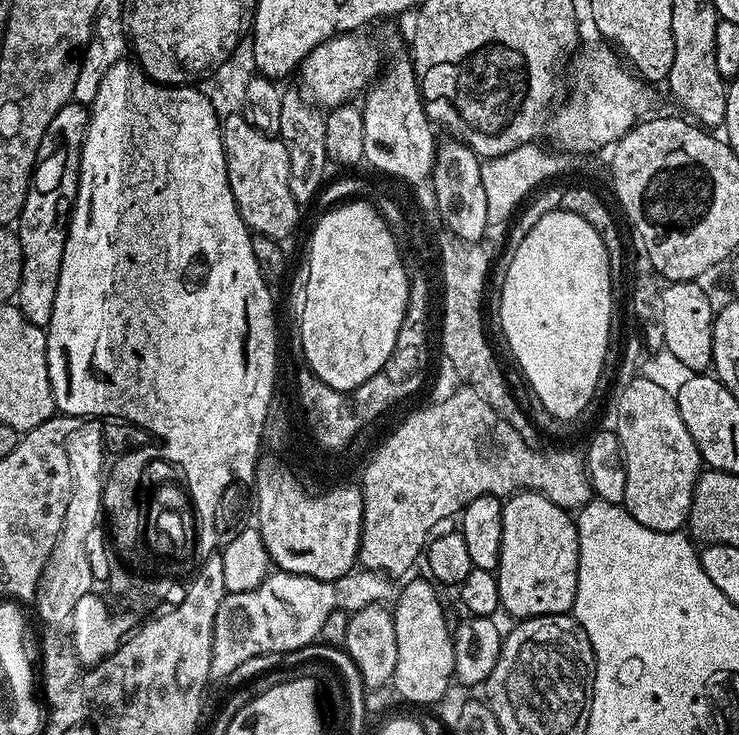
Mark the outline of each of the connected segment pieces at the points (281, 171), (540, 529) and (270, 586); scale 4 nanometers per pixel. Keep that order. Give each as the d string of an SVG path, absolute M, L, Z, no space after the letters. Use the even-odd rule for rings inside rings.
M242 114L224 116L220 137L224 143L224 157L230 190L238 206L238 214L257 236L269 236L281 242L296 228L300 220L301 205L290 194L290 154L279 135L267 136L254 130Z
M523 490L513 492L503 505L502 550L500 564L495 570L501 609L516 616L512 618L571 613L578 586L578 530L569 509L560 508L542 494Z
M353 570L335 583L330 580L299 576L293 572L269 571L268 577L258 586L254 586L254 590L227 593L224 601L218 606L216 622L213 625L211 675L228 676L231 672L238 671L247 660L256 660L259 656L272 656L275 652L296 654L300 648L308 646L319 637L322 622L326 622L326 617L335 608L341 607L351 614L371 604L384 604L393 599L392 584L393 581L384 573L367 570Z

